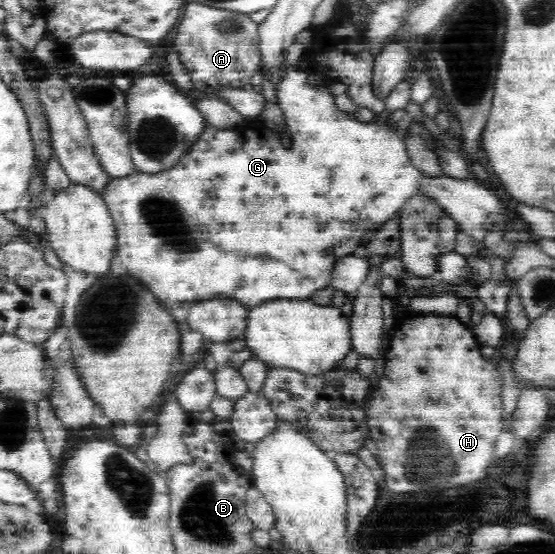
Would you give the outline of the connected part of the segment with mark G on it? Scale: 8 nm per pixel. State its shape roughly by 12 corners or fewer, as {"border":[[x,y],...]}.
{"border":[[288,67],[295,133],[207,124],[103,189],[167,307],[310,299],[425,191],[480,246],[505,203]]}

